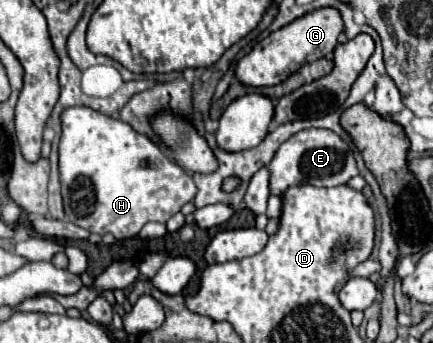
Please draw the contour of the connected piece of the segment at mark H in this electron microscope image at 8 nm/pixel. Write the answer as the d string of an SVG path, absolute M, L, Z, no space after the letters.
M70 107L62 113L62 135L58 151L66 221L80 225L92 233L104 235L106 231L110 231L116 239L136 237L144 223L166 223L182 209L184 203L192 201L196 195L194 179L182 167L170 161L148 135L142 135L134 131L128 123L112 119L90 107Z

